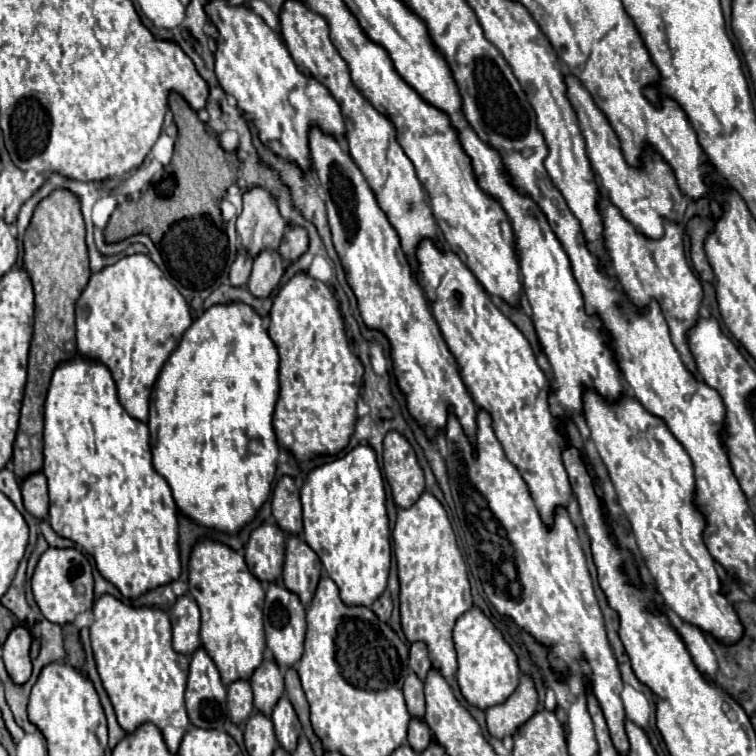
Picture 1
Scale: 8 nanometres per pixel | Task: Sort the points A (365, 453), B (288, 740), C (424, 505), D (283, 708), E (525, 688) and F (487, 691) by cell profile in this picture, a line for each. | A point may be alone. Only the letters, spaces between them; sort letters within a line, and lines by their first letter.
A
B D
C
E
F

